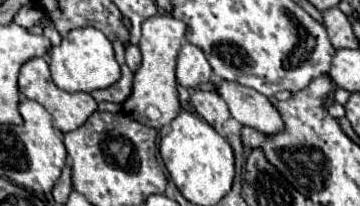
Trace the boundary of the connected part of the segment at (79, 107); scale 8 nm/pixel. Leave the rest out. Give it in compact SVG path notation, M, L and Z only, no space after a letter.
M33 57L29 59L21 71L19 71L19 91L21 95L25 95L27 99L33 99L37 103L41 103L53 117L53 125L67 133L67 131L75 131L77 127L81 127L89 115L97 109L97 103L95 99L89 95L89 93L67 93L67 91L61 91L49 77L49 65L43 57Z

